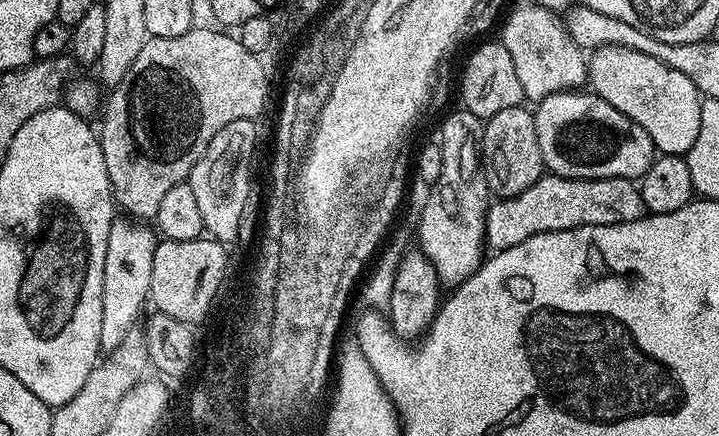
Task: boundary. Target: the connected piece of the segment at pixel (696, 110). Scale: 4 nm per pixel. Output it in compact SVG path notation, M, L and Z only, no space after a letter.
M606 45L591 53L587 83L591 91L610 102L614 110L642 126L642 130L650 134L650 142L657 153L684 156L690 146L694 146L694 138L698 138L698 126L702 122L702 95L681 71L625 46Z

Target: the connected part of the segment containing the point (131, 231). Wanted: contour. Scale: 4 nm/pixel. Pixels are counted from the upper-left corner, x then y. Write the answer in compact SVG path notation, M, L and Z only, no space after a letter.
M128 218L113 219L110 238L106 238L106 266L102 266L101 353L107 354L116 349L118 342L122 342L128 331L137 325L136 318L144 303L149 303L150 273L154 267L157 243L157 233L151 227L141 226Z

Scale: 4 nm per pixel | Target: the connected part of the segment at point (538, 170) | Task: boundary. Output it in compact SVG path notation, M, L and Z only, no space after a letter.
M527 107L498 110L498 114L484 120L484 147L482 159L484 173L488 179L488 190L493 197L507 198L522 194L540 177L545 175L542 150L538 146L536 118Z

